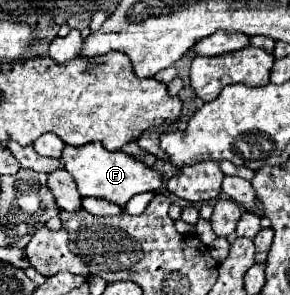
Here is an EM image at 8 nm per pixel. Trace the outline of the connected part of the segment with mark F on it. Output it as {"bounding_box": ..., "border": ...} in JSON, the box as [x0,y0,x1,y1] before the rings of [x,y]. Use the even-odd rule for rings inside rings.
{"bounding_box":[61,143,163,207],"border":[[[87,143],[83,147],[67,145],[63,149],[61,161],[63,161],[65,169],[73,175],[81,197],[101,197],[119,207],[125,207],[127,201],[137,193],[157,191],[163,187],[163,177],[157,169],[151,169],[151,167],[143,165],[141,161],[131,159],[131,155],[127,155],[123,151],[117,151],[117,153],[107,151],[101,143]]]}

